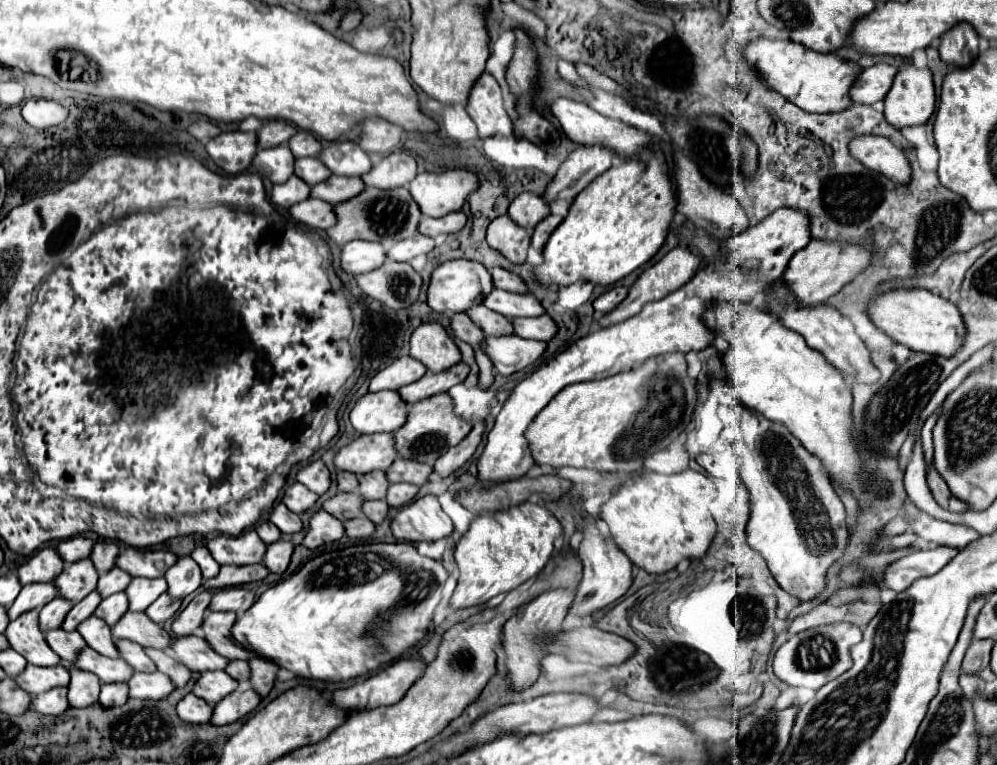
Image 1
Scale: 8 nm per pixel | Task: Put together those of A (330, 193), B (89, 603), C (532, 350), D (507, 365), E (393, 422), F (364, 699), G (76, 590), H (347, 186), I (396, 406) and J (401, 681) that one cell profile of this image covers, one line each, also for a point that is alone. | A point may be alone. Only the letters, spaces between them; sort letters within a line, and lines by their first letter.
A H
B
C D
E I
F J
G

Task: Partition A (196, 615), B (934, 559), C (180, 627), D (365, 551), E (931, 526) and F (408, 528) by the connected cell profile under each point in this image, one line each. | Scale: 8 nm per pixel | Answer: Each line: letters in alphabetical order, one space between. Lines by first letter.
A C
B
D
E
F

